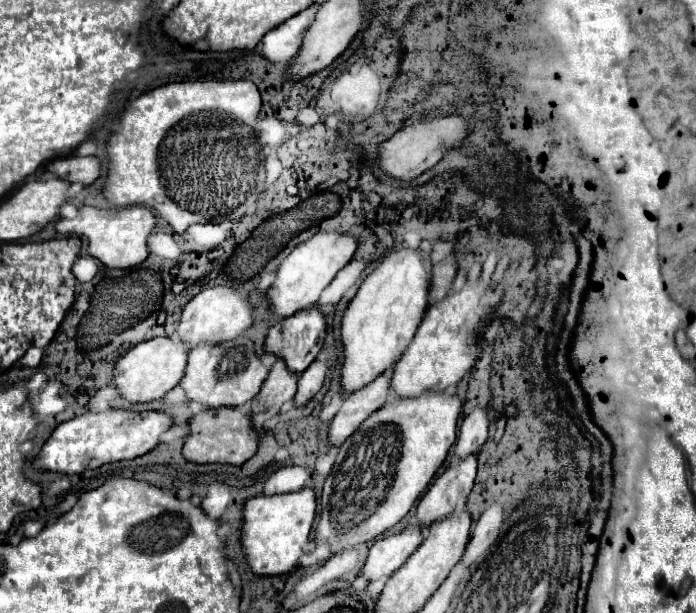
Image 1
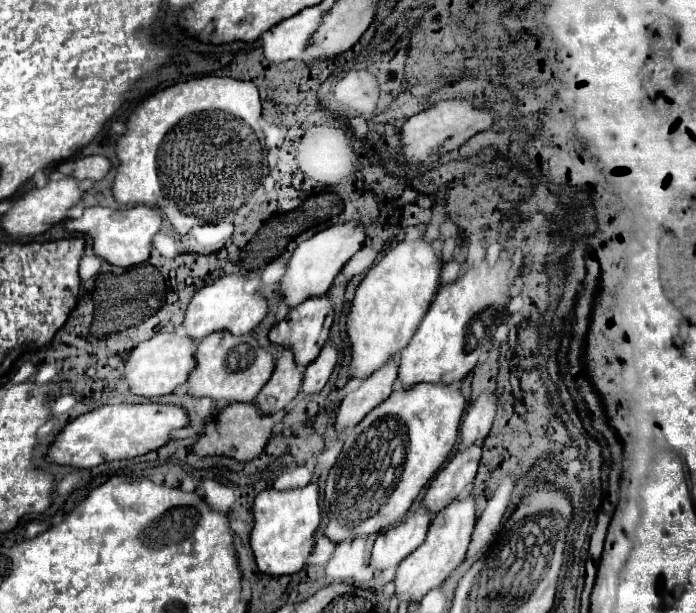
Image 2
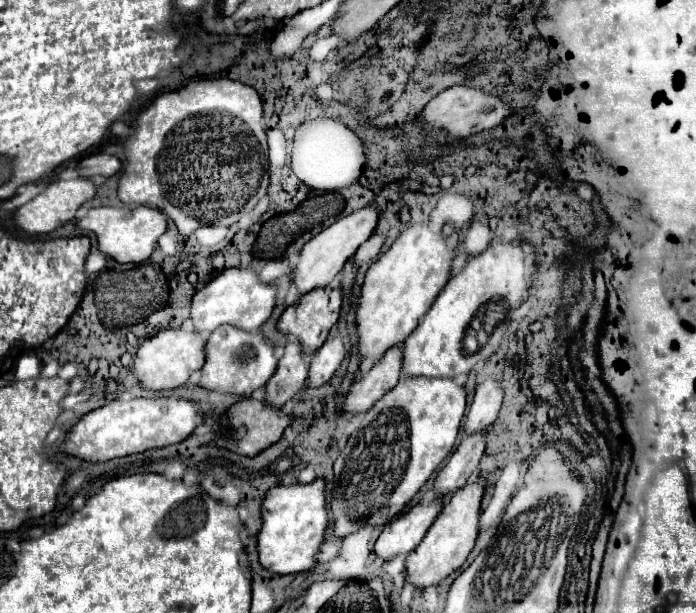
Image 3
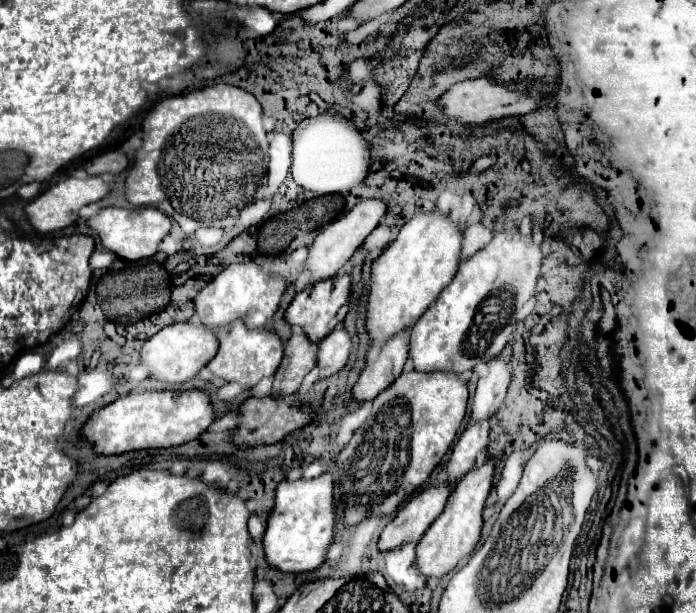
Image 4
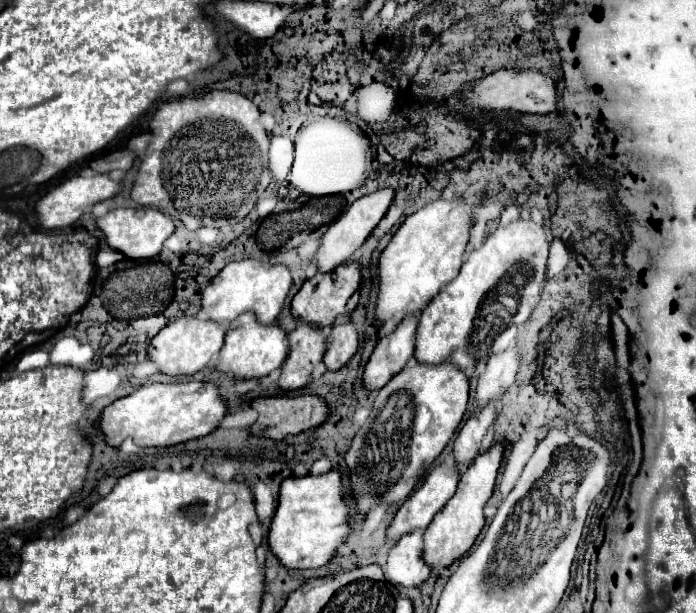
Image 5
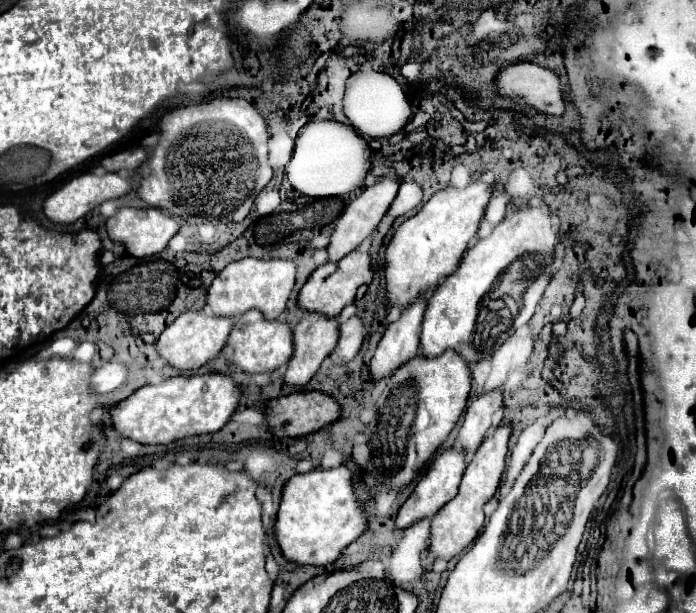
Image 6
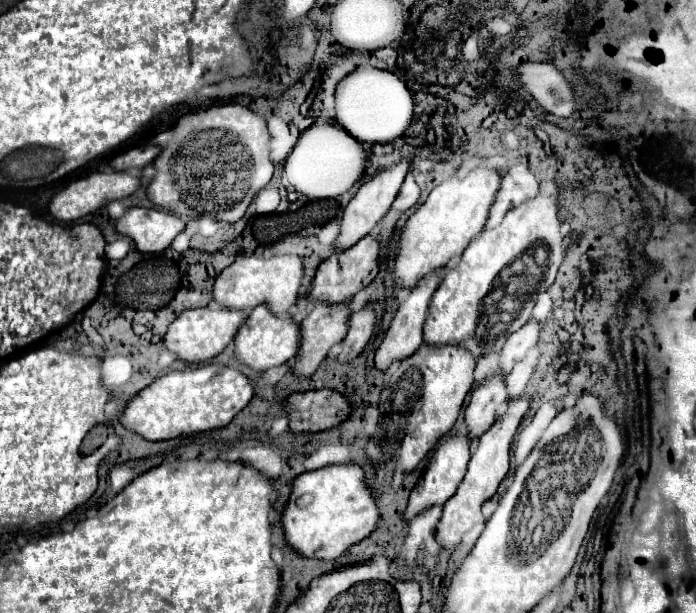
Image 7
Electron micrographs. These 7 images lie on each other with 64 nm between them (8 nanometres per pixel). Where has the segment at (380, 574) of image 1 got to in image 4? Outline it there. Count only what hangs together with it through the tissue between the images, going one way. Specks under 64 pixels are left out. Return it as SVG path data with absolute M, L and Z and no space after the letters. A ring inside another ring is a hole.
M442 480L436 486L424 488L420 494L410 498L396 514L392 522L380 534L378 550L390 552L404 544L418 542L428 526L436 520L436 516L444 510L450 492L454 490L452 484L444 484Z

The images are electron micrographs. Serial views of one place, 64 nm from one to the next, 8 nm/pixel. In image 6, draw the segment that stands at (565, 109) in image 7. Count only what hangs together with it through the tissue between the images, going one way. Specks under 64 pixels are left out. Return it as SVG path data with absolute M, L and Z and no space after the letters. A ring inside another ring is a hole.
M514 64L506 66L496 76L496 88L500 96L508 96L514 102L524 102L546 114L564 114L564 100L558 76L538 64Z

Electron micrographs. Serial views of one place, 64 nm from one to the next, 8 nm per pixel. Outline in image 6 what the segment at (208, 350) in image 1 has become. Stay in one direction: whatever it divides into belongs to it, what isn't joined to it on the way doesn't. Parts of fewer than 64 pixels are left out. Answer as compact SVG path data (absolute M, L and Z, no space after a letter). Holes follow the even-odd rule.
M248 310L246 314L242 314L234 322L226 346L232 352L228 362L232 366L240 368L242 372L248 372L248 374L270 372L270 370L276 370L276 368L284 366L290 360L290 356L294 352L292 328L286 322L282 322L282 320L272 320L272 322L266 320L258 310Z

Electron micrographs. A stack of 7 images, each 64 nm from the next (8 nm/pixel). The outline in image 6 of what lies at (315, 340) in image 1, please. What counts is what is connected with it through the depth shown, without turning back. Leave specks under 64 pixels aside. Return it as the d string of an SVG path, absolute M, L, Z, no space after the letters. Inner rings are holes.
M354 250L348 256L344 256L340 262L326 262L322 264L304 284L304 288L298 294L298 308L306 312L318 312L326 318L334 318L342 312L344 306L352 304L356 298L356 292L360 286L368 286L372 280L370 270L370 254L362 250Z

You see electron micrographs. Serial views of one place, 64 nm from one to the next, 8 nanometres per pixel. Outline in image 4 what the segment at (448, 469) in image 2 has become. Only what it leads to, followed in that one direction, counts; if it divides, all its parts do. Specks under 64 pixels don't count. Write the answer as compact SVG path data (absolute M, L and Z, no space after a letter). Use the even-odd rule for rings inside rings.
M482 420L476 424L470 424L460 440L456 442L448 466L444 470L444 480L450 484L456 484L460 478L464 478L478 462L480 454L488 446L488 432L490 432L490 422Z

